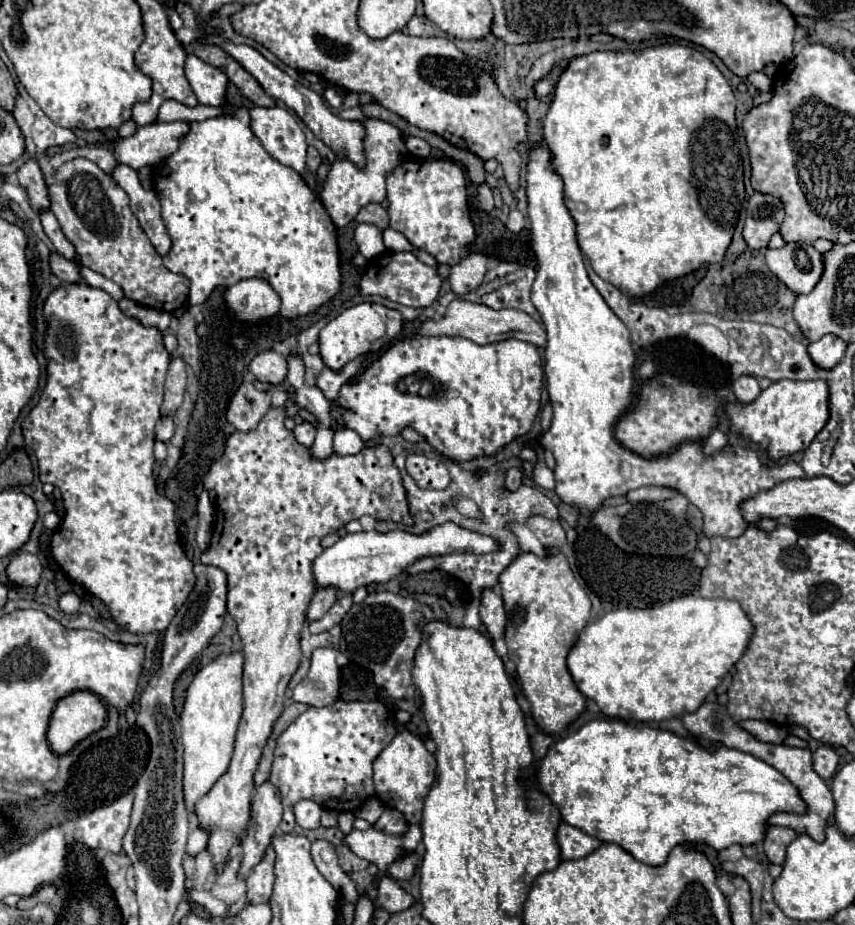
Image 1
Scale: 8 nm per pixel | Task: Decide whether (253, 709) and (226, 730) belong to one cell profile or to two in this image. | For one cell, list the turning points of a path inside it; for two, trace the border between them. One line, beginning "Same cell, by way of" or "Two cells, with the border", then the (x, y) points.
Two cells, with the border (196, 804), (226, 774), (228, 766), (230, 766), (232, 754), (234, 753), (236, 734), (244, 711), (242, 651)

